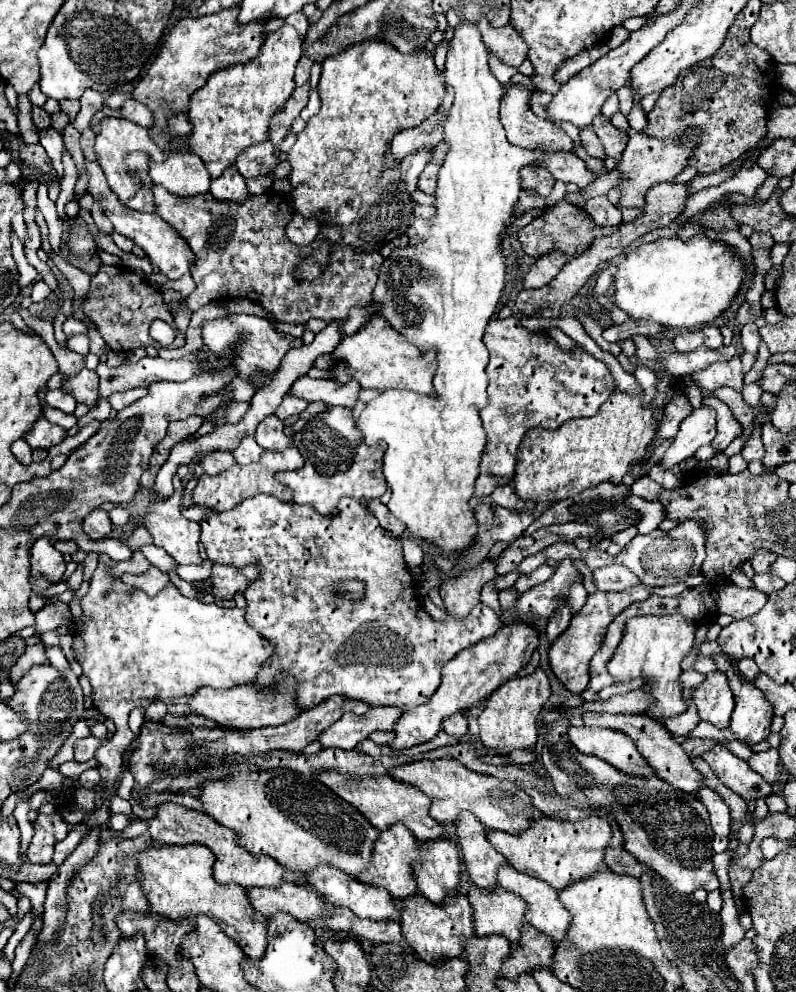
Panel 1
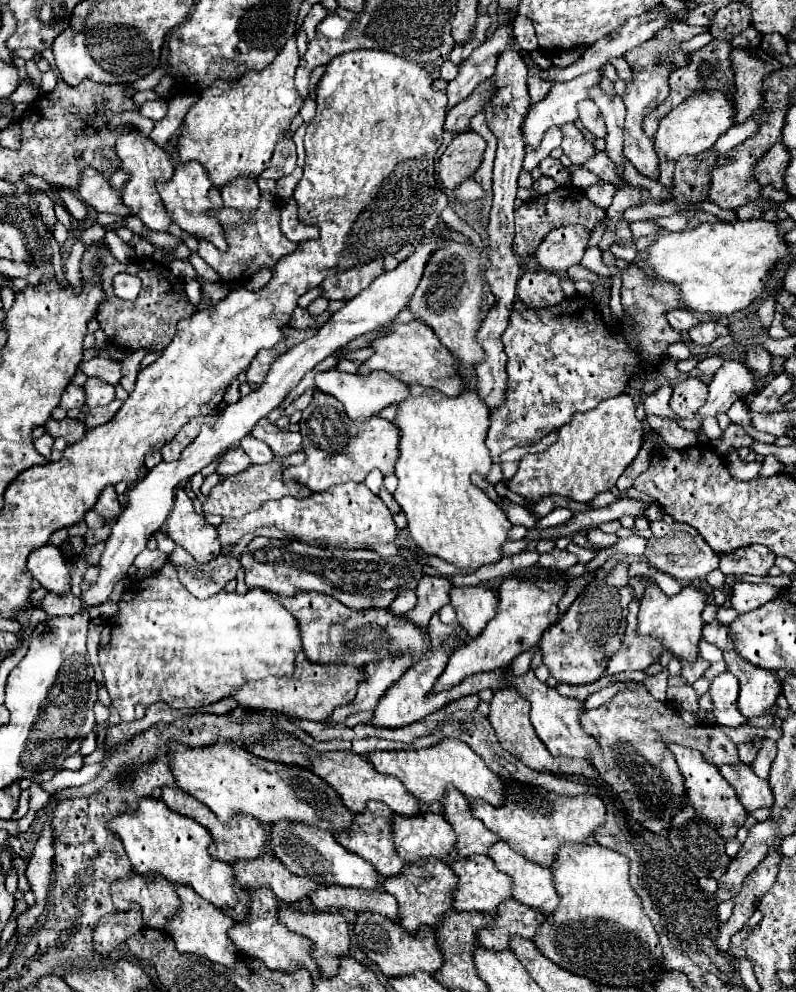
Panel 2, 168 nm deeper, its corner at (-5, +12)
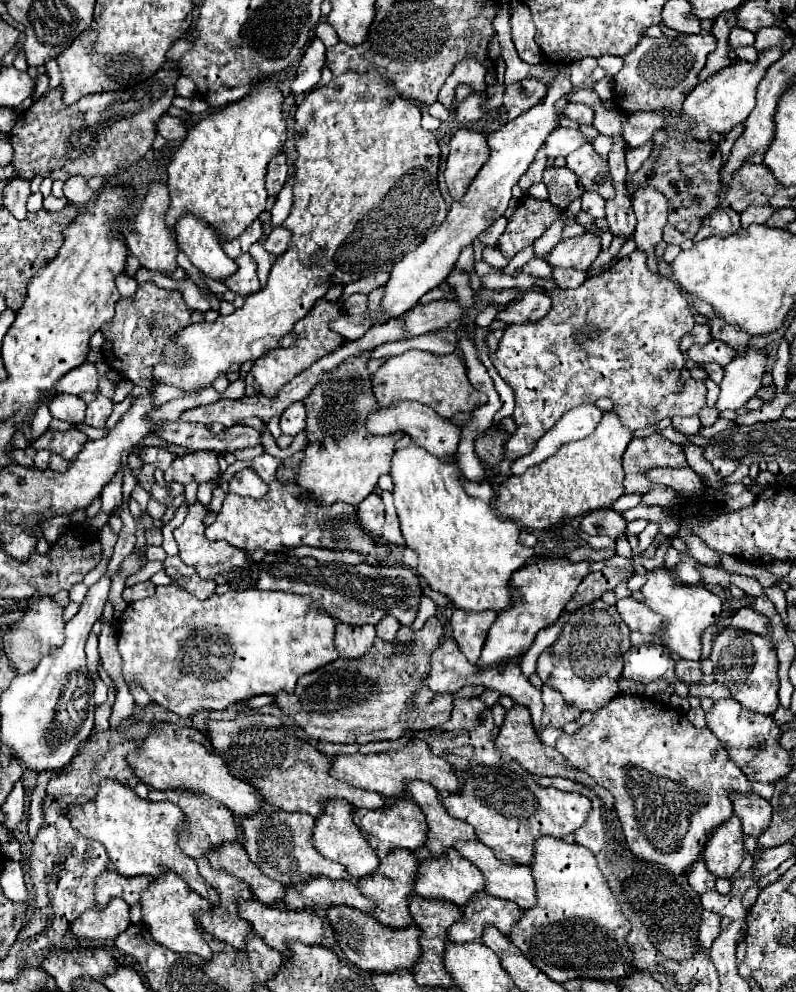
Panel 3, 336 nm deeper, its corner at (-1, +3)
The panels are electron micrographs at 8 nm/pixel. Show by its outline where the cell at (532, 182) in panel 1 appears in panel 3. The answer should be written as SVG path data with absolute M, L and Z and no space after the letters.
M547 166L543 172L543 182L549 190L549 202L559 206L561 210L567 210L569 204L585 192L577 176L567 166L563 168Z

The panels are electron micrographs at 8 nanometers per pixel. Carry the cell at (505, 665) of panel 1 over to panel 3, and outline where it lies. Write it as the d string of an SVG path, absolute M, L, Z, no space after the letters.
M565 558L531 562L531 564L525 564L523 568L519 568L509 582L515 604L497 614L497 620L489 628L477 668L487 668L501 660L521 658L531 648L535 634L559 620L559 616L565 610L565 604L573 596L573 590L577 590L577 586L581 584L581 580L587 574L589 574L587 562L581 562L581 564L569 562L567 564Z

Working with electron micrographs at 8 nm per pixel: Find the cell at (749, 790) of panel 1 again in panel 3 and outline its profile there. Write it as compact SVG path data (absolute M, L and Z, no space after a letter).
M731 792L731 802L733 802L733 812L741 818L743 822L743 834L751 834L751 836L759 836L771 820L771 804L749 792L749 794L741 794L741 792Z

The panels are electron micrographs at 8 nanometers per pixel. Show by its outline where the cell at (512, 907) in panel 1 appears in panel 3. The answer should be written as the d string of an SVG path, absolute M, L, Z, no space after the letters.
M451 850L447 856L441 858L431 858L431 860L421 860L421 872L415 882L415 894L421 898L433 898L433 900L447 900L451 904L457 904L459 908L465 908L469 900L485 892L485 876L469 864L457 850Z

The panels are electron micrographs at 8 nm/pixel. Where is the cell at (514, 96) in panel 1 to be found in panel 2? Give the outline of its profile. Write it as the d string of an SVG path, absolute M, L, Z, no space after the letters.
M573 123L563 125L561 131L563 131L563 153L571 159L573 165L583 165L585 161L597 155L593 143L589 143Z

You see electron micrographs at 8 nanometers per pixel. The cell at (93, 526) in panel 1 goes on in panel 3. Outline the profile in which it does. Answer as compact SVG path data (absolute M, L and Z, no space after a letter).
M119 472L105 488L103 488L103 492L101 492L101 512L105 512L105 514L113 514L113 510L117 508L117 506L121 506L121 484L123 484L123 474Z

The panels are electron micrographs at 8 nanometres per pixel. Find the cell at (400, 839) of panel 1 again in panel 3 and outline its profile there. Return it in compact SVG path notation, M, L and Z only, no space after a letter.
M337 798L337 800L329 800L325 804L325 812L315 820L313 844L325 858L347 866L347 872L351 878L369 876L369 874L377 872L377 868L379 868L379 858L373 852L373 848L369 846L369 842L365 840L363 832L353 822L353 806L347 800Z

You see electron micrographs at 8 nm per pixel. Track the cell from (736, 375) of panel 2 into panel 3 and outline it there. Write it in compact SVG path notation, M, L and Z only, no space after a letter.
M749 348L743 356L729 362L723 368L725 376L723 376L723 382L719 384L721 392L719 392L719 400L715 408L719 412L743 408L761 388L765 362L767 362L765 352L755 348Z

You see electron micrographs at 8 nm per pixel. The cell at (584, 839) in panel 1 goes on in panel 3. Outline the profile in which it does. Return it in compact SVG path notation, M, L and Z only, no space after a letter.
M477 766L473 770L463 772L463 776L465 776L463 790L459 794L443 796L443 804L453 818L469 822L475 828L475 834L477 834L479 842L489 846L499 860L503 860L505 864L531 866L533 844L541 836L553 836L553 838L573 842L573 832L577 828L581 828L581 824L585 824L585 820L589 818L591 800L587 796L581 796L581 794L561 792L561 790L555 790L555 788L541 788L539 784L533 782L529 772L523 772L523 774L521 774L519 766L511 766L511 768L483 768L483 766Z

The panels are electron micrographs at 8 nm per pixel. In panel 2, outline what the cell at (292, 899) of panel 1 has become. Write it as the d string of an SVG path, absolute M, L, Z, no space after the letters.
M261 855L257 859L239 859L231 863L235 881L241 887L269 887L279 901L293 905L311 893L317 885L305 877L289 873L283 863L273 855Z

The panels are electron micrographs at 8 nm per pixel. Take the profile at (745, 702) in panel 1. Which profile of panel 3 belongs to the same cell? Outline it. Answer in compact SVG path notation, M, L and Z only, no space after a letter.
M723 628L719 634L713 636L713 648L711 648L711 662L715 664L715 680L725 684L731 692L731 696L747 710L759 712L759 714L773 714L779 706L777 690L779 690L779 678L777 678L777 656L763 636L735 630L735 628Z

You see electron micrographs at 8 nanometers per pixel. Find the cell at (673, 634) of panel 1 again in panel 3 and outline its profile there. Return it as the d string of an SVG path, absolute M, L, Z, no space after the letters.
M659 566L651 572L647 572L645 578L647 578L647 582L641 588L643 604L663 616L661 628L655 632L655 636L671 652L679 654L683 660L699 660L701 658L701 634L705 632L705 628L713 626L719 620L719 616L723 612L721 598L703 586L677 584L665 566Z

